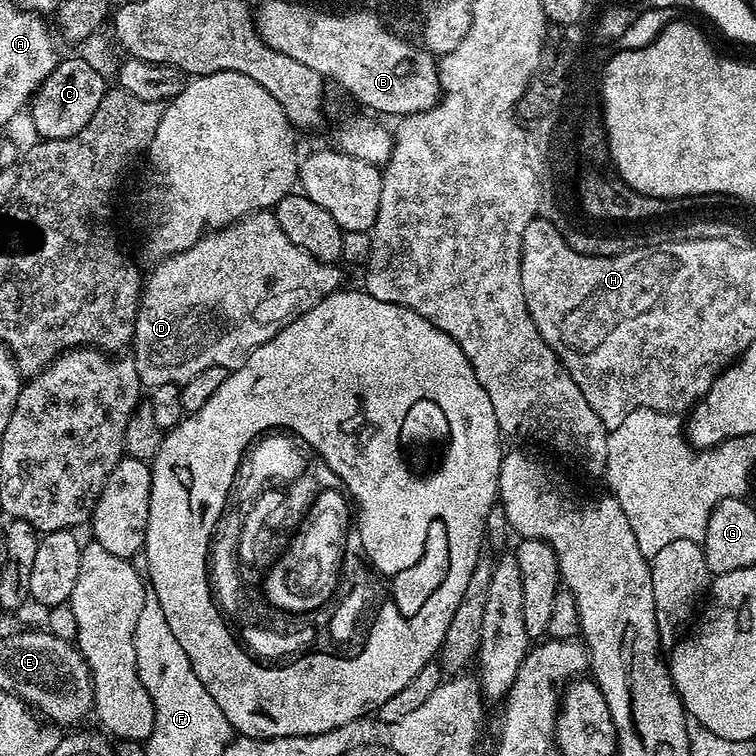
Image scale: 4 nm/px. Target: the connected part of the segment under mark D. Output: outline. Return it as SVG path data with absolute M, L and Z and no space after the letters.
M272 210L251 212L248 216L243 216L242 219L235 220L224 228L209 230L205 232L202 239L194 242L194 246L190 246L181 252L165 255L161 260L164 261L153 270L149 278L147 275L140 298L140 312L136 315L136 339L134 341L136 352L134 352L134 359L136 369L140 375L141 385L148 390L158 386L166 386L167 384L183 386L190 378L194 378L194 374L202 374L202 370L210 370L210 366L218 366L229 370L241 368L246 362L248 353L258 346L270 342L270 338L277 336L294 318L306 314L306 310L318 306L318 302L322 302L322 298L341 291L342 288L339 267L336 264L327 264L318 258L314 258L309 252L302 250L294 242L290 242L290 238L286 238L282 226L276 220L275 211Z

